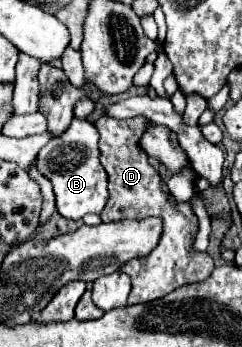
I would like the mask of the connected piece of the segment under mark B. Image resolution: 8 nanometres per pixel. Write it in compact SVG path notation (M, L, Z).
M73 120L65 134L49 140L39 156L37 168L53 184L57 212L69 220L81 220L85 214L101 214L107 204L107 174L99 162L99 134L87 120Z

